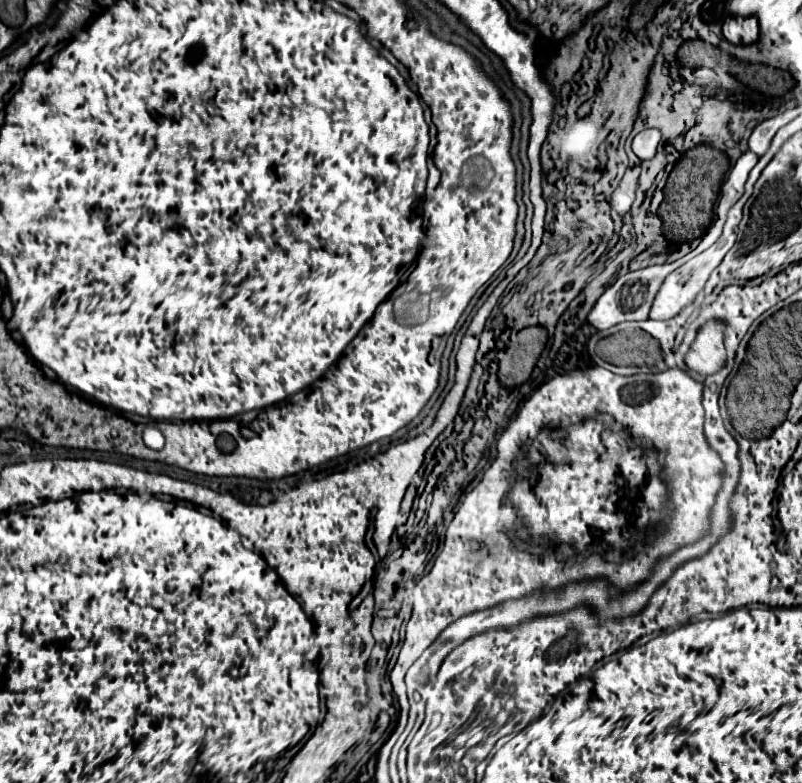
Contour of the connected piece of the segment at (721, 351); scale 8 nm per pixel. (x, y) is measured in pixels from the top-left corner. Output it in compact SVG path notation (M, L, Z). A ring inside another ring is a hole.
M711 319L699 329L689 353L685 355L689 369L701 375L713 375L725 367L725 329L725 321L721 319Z

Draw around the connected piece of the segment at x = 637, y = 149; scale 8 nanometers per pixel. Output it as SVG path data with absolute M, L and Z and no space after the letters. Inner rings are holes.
M645 129L641 133L637 133L633 137L633 153L645 161L645 159L653 159L655 153L657 153L657 147L659 147L659 141L661 141L661 133L657 129Z

